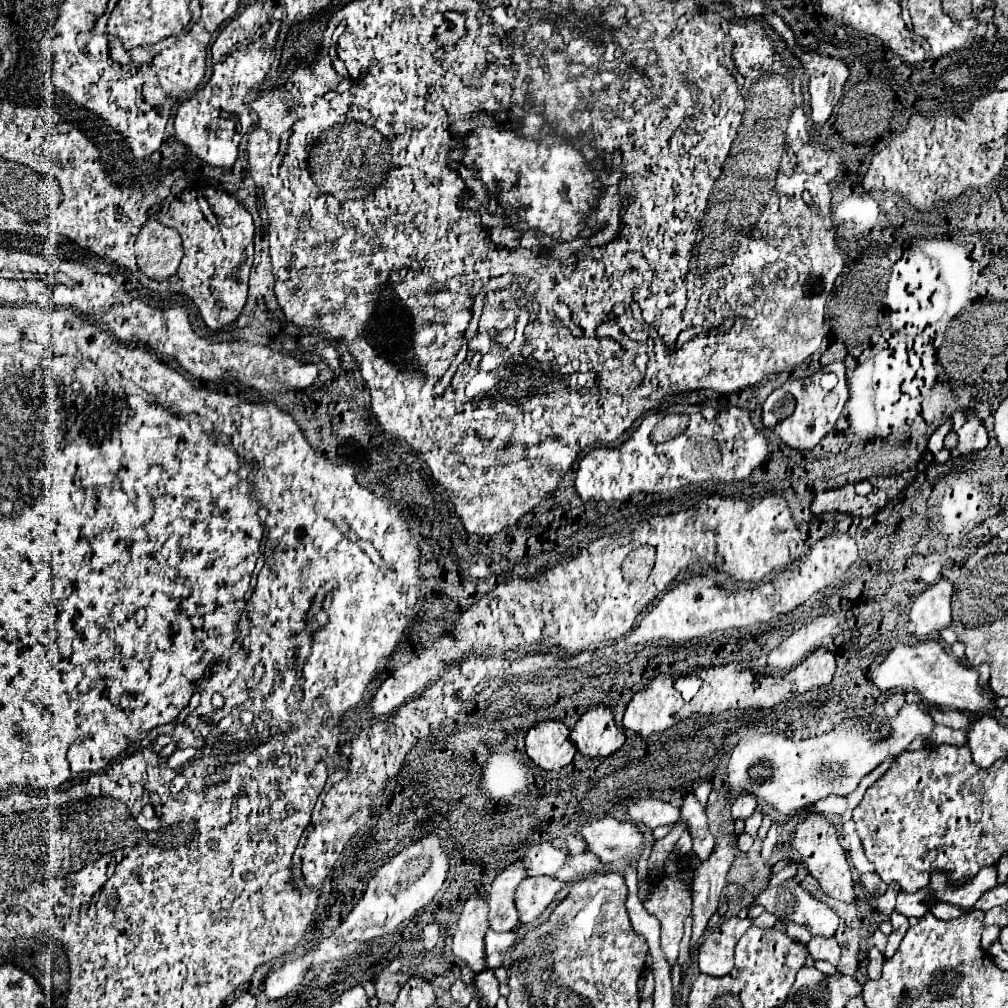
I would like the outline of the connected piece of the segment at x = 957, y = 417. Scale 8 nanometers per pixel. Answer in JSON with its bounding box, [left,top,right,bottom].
[953,409,987,453]

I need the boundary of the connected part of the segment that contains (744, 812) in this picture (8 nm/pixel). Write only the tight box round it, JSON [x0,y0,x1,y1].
[731,793,757,819]

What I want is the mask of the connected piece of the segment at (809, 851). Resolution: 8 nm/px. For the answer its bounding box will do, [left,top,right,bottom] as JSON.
[789,813,855,901]

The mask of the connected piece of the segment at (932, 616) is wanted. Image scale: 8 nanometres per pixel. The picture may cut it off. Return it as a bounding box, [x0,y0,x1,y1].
[909,581,953,637]

